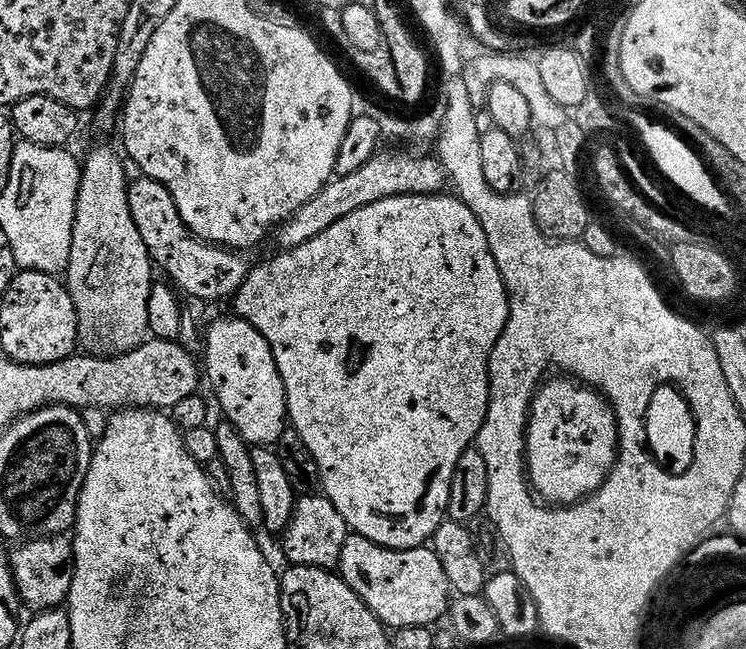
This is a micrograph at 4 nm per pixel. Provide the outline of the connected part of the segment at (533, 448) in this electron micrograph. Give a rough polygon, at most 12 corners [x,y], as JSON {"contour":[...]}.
{"contour":[[568,373],[531,405],[526,472],[552,508],[608,477],[621,417]]}

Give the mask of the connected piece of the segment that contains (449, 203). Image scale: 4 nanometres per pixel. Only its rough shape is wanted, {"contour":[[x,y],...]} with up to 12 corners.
{"contour":[[455,195],[251,269],[323,495],[427,545],[509,296]]}

